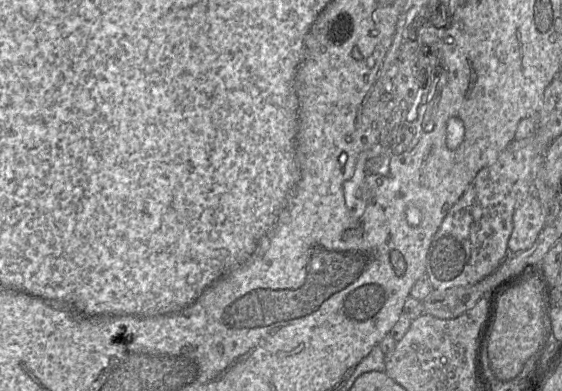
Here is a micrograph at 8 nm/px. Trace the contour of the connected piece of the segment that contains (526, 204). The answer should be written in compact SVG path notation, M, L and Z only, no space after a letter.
M530 193L513 214L513 229L508 241L510 253L529 249L546 225L545 209L534 193Z

